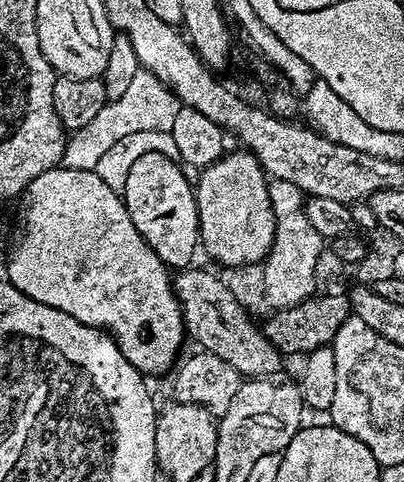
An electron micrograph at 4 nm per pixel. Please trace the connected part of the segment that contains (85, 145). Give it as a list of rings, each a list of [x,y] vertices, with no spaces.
[[[140,72],[131,81],[130,87],[126,89],[125,96],[121,96],[119,100],[108,101],[107,106],[101,108],[101,112],[97,112],[97,116],[93,116],[93,120],[89,120],[89,124],[85,124],[85,128],[74,131],[66,139],[61,164],[70,170],[94,170],[100,157],[113,144],[119,143],[125,136],[132,135],[133,132],[169,133],[173,128],[173,120],[177,120],[177,112],[179,111],[180,105],[179,98],[157,76]]]

